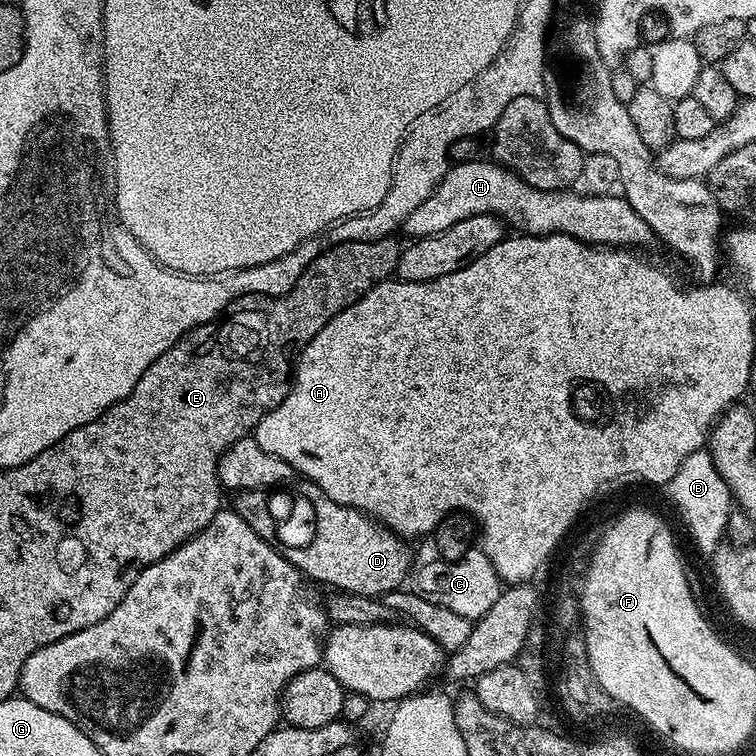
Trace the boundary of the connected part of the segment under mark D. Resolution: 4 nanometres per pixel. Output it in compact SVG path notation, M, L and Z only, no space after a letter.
M301 481L297 495L308 501L314 512L314 532L306 544L286 544L276 527L275 544L292 565L312 579L341 592L378 598L397 591L412 568L407 544L391 529L378 525L363 512L334 502L312 481Z

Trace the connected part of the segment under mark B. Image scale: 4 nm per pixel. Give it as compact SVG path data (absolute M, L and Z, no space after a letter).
M706 448L687 456L686 461L678 468L678 473L666 486L671 502L678 508L683 522L692 538L693 544L710 556L723 541L723 534L730 516L733 498L725 480L717 472L712 454Z

